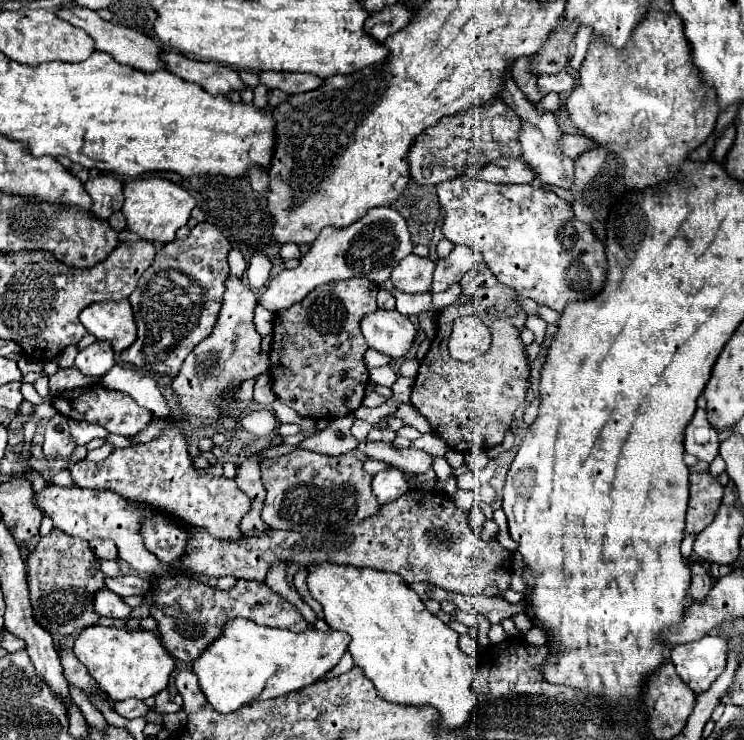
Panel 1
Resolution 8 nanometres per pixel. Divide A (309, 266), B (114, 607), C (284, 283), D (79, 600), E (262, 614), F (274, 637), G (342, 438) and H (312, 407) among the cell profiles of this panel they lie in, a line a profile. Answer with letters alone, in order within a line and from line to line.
A C
B
D
E
F
G
H

